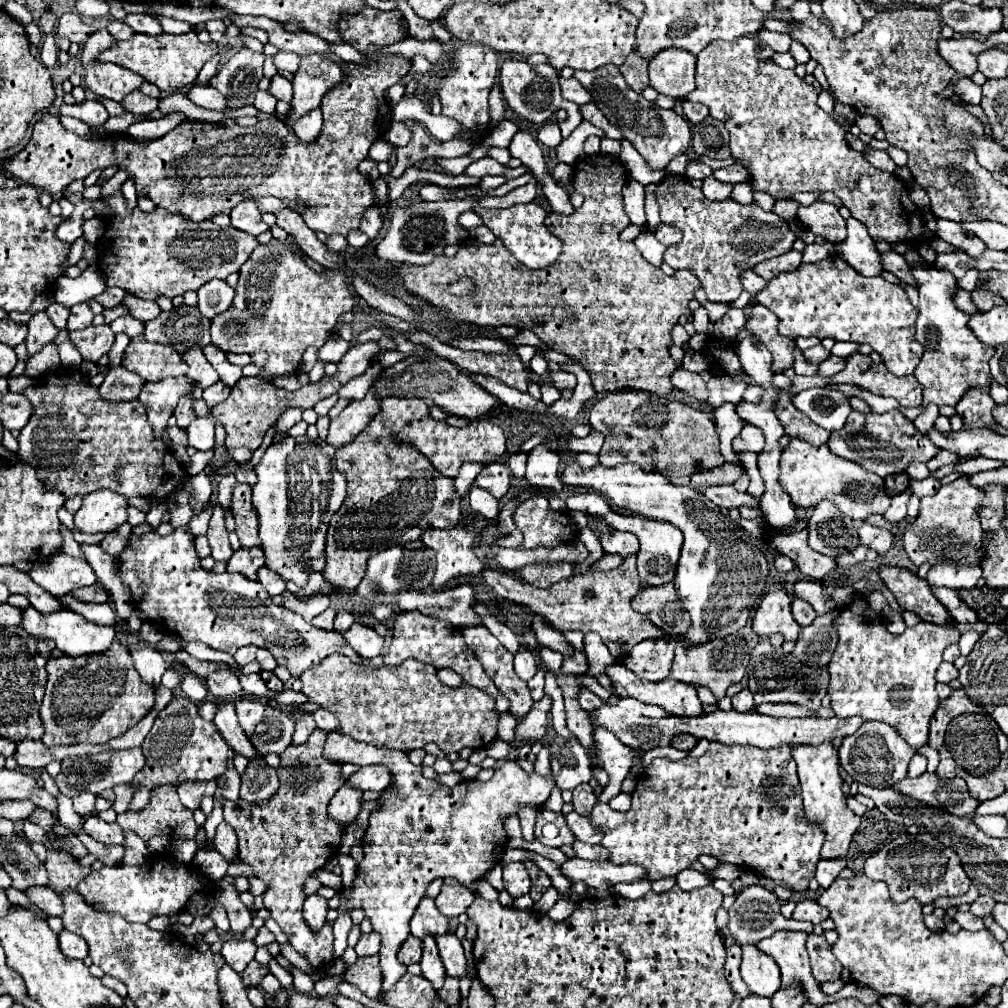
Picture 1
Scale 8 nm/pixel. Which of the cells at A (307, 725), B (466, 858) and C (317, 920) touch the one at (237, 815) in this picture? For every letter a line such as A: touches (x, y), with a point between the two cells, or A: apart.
A: touches (304, 741)
B: touches (322, 753)
C: touches (304, 919)

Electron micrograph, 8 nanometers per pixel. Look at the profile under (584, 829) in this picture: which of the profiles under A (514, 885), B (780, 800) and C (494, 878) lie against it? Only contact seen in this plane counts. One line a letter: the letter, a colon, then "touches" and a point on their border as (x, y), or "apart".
A: apart
B: touches (596, 828)
C: apart

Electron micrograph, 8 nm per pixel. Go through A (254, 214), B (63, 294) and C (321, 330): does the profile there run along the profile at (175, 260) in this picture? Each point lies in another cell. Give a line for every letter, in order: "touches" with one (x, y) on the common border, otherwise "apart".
A: touches (243, 230)
B: touches (103, 275)
C: touches (248, 257)

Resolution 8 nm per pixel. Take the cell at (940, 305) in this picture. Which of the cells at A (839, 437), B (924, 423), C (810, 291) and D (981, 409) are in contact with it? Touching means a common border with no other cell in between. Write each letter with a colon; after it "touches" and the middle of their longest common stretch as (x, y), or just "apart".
A: touches (906, 417)
B: touches (925, 408)
C: touches (917, 340)
D: touches (968, 391)

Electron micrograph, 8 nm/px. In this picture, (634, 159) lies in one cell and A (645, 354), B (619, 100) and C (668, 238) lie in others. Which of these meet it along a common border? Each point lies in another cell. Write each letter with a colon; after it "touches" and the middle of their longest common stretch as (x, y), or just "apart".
A: touches (624, 167)
B: touches (642, 157)
C: apart

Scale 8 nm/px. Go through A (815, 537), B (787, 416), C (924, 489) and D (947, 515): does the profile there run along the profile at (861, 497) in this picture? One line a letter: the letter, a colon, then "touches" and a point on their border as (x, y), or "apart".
A: touches (838, 508)
B: touches (807, 441)
C: apart
D: apart

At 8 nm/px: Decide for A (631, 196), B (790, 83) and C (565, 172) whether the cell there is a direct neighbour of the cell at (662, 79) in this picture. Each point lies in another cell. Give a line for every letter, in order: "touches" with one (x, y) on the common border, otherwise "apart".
A: apart
B: touches (694, 77)
C: apart

